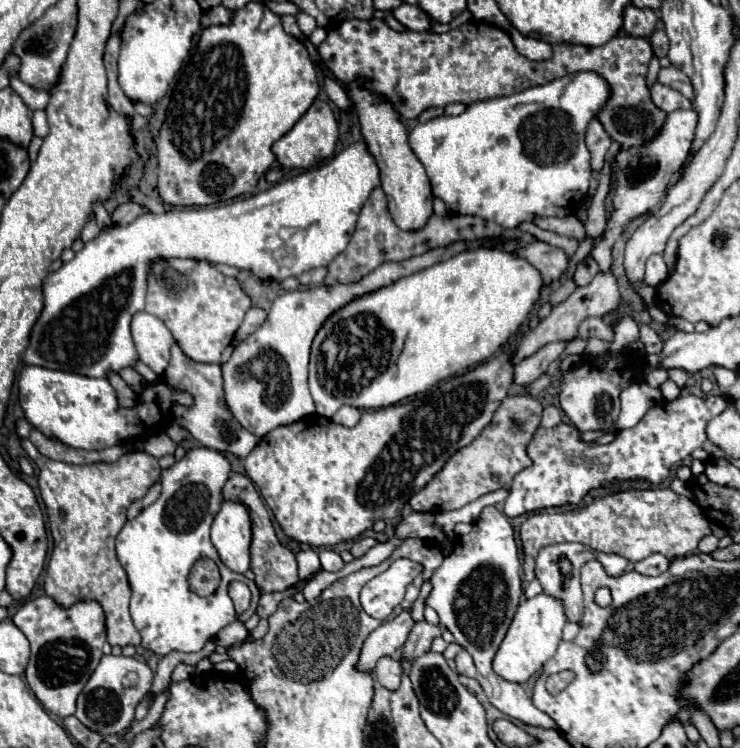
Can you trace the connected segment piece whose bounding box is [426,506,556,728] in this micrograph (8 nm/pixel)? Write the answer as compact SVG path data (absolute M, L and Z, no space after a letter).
M486 506L474 522L472 532L454 540L452 554L444 558L442 566L434 572L430 582L434 590L428 596L426 604L438 612L440 624L448 628L454 640L474 658L474 664L478 668L476 680L484 688L490 704L506 716L522 720L524 724L556 728L554 720L532 704L530 696L520 684L508 682L492 670L494 654L498 652L498 646L502 644L510 628L522 598L518 546L508 516L496 506Z

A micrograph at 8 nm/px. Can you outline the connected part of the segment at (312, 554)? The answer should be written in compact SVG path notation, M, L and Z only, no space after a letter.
M312 548L300 550L296 554L298 560L298 574L300 574L300 582L306 582L312 578L312 574L316 574L320 570L320 560L318 560L318 552Z

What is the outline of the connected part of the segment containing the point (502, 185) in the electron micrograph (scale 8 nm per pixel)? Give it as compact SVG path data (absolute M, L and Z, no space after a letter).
M578 72L512 96L474 102L458 116L440 116L426 124L416 124L408 134L408 144L426 168L432 194L440 198L450 212L482 216L502 228L516 228L534 216L570 216L578 210L590 186L592 168L584 142L586 126L608 98L610 86L602 76L596 72Z

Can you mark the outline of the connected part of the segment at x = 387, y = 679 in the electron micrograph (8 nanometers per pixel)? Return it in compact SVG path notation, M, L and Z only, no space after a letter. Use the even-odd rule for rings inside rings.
M388 656L380 658L378 664L376 664L376 668L374 668L376 680L378 680L384 688L388 688L388 690L398 690L402 674L404 674L402 664L400 664L398 660L394 660L394 658L388 658Z

